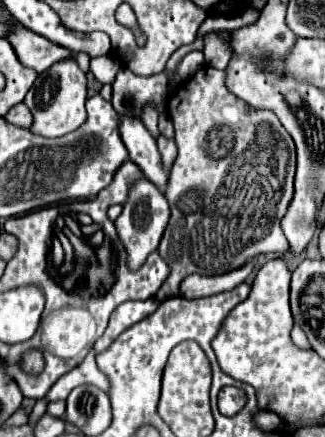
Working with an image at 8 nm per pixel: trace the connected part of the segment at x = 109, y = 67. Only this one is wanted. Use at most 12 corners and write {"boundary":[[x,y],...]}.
{"boundary":[[109,54],[91,60],[91,72],[101,84],[111,84],[119,62]]}

